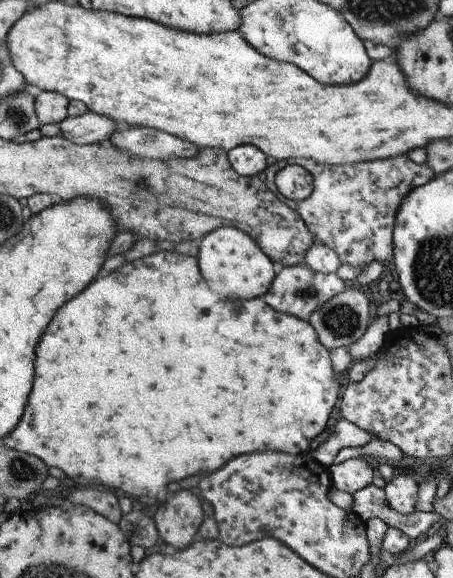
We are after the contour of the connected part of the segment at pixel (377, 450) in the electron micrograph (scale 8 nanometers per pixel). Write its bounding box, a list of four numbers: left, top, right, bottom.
[332,438,404,464]

